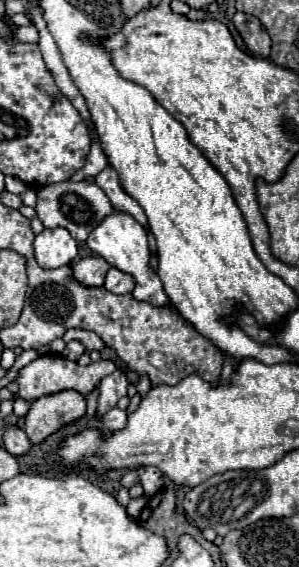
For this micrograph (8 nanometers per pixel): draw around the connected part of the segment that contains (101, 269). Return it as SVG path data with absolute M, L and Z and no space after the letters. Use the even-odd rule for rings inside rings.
M90 256L72 264L74 278L84 286L102 286L106 272L112 268L102 256Z

